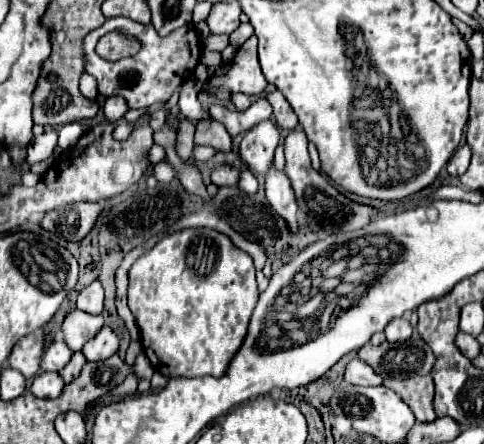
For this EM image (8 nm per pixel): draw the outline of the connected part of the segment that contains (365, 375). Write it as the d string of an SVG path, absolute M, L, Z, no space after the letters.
M353 358L347 364L345 380L351 384L357 384L357 386L383 386L383 380L375 374L375 370L359 358Z

